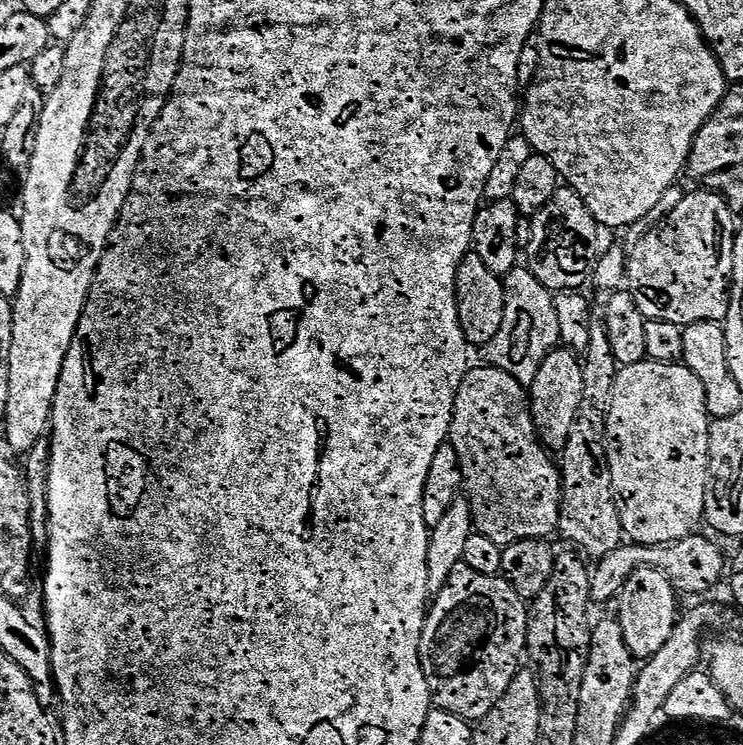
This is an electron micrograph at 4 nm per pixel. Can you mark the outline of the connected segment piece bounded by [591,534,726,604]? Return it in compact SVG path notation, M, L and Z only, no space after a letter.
M693 534L670 545L644 545L626 542L621 544L605 557L598 572L591 580L591 596L595 603L606 603L619 595L624 583L642 567L657 568L668 574L669 580L681 594L704 594L712 589L726 572L726 560L721 548L712 540Z

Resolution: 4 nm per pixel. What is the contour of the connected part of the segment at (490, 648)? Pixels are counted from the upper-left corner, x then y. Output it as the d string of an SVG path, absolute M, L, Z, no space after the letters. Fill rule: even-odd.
M465 566L454 569L431 601L420 643L420 661L428 676L433 705L439 711L461 716L469 722L480 722L490 715L512 679L521 671L520 659L528 652L529 619L529 605L503 575L487 576Z

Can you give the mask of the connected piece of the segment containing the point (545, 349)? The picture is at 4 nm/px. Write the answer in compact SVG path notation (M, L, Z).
M517 266L503 277L506 310L502 318L502 330L494 334L490 343L483 345L482 352L489 365L510 374L518 383L531 386L542 362L560 344L558 318L552 301L553 293L538 282L531 267Z

